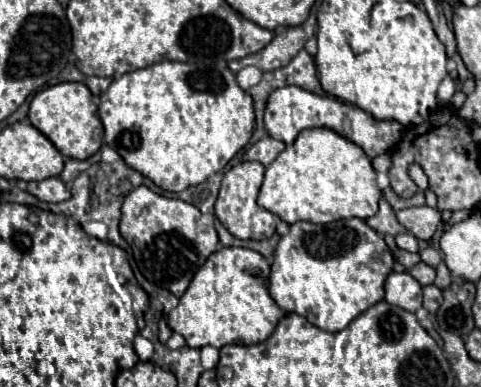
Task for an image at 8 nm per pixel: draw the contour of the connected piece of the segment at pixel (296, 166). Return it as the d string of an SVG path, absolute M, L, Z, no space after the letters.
M305 129L299 133L293 145L289 145L267 169L265 179L257 197L257 203L281 217L285 223L293 225L297 221L309 223L331 223L339 219L369 219L377 211L377 203L381 199L381 189L377 187L377 173L371 167L371 161L363 153L361 147L343 139L331 129Z

